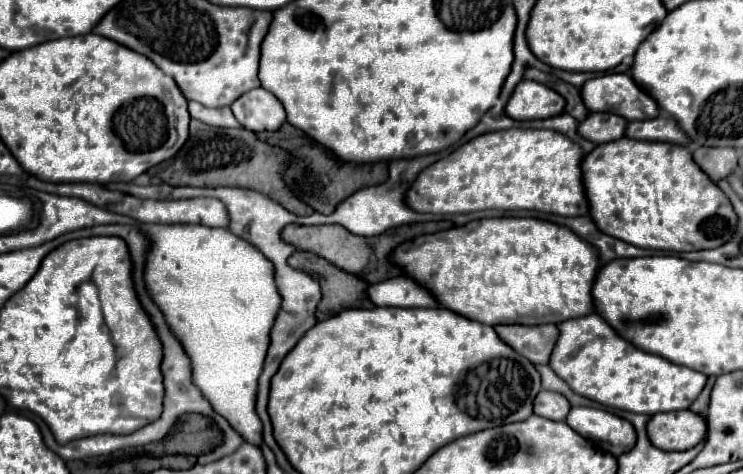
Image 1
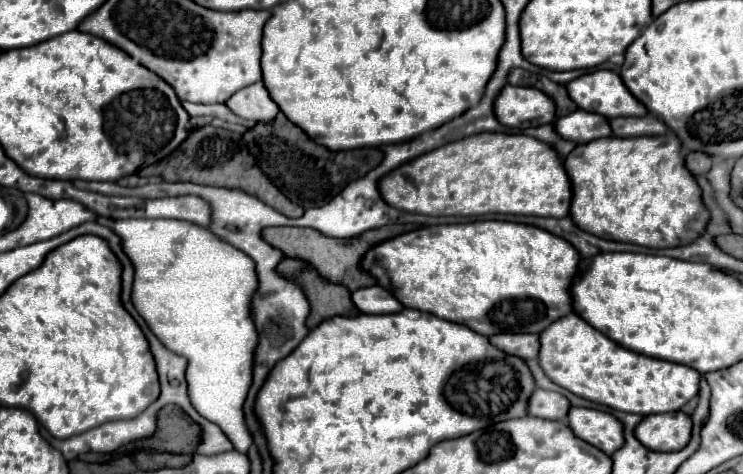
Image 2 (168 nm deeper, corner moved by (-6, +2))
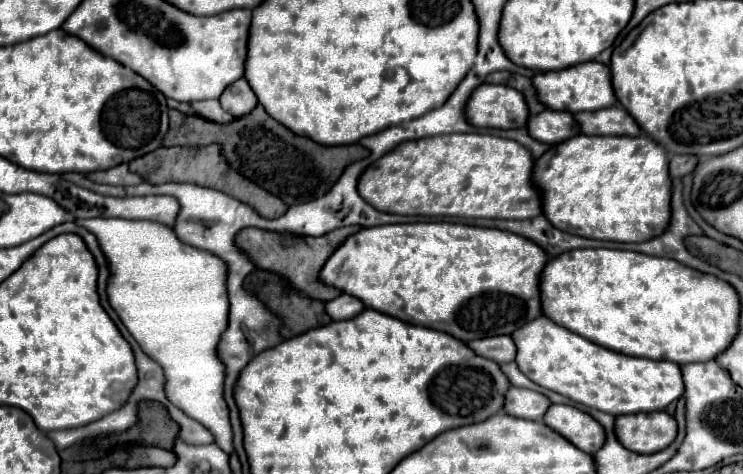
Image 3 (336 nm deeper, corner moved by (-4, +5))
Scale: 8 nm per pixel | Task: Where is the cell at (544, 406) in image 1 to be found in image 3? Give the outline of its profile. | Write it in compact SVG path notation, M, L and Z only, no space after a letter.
M510 387L504 399L504 413L512 413L514 417L522 417L530 421L540 421L548 407L550 401L542 393L522 387Z

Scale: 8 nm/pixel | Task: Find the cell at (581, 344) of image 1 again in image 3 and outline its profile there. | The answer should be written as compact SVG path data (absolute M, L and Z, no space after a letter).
M546 317L534 319L528 327L520 327L520 331L512 333L512 339L516 339L518 369L530 381L584 407L598 409L614 417L642 411L662 411L684 393L680 365L672 361L628 357L624 353L604 349Z

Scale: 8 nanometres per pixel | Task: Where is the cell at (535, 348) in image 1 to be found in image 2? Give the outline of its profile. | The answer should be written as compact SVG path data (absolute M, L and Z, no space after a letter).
M494 334L490 342L506 354L514 354L524 360L538 358L538 334Z

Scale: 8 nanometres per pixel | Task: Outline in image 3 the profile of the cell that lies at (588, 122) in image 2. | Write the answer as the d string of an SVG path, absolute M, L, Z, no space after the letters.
M544 109L542 113L528 117L526 131L528 135L532 135L532 139L552 145L574 137L578 133L578 127L570 113Z

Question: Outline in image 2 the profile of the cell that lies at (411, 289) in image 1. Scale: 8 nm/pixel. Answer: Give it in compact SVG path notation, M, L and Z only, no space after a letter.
M382 286L356 290L352 292L352 300L364 314L392 314L404 308L402 302L392 292L386 292L386 288Z

